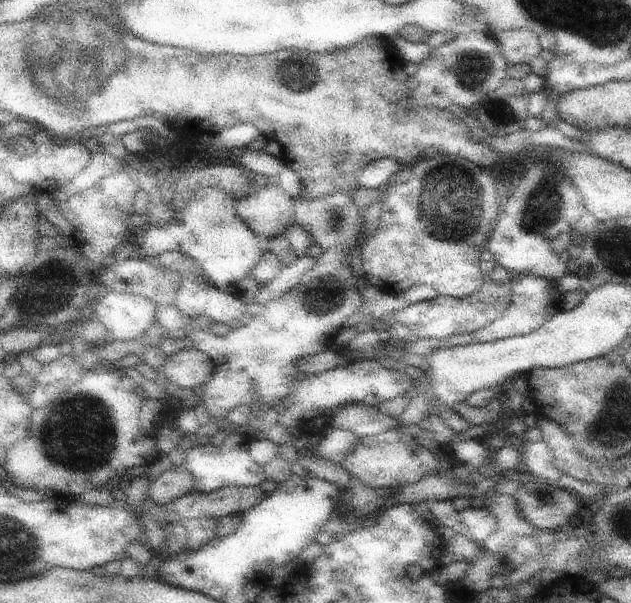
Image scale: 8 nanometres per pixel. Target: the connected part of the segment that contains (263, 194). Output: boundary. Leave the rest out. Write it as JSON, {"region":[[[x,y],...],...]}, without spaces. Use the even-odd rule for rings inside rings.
{"region":[[[274,182],[250,196],[240,196],[237,211],[241,219],[264,238],[280,236],[290,225],[296,224],[295,200]]]}

